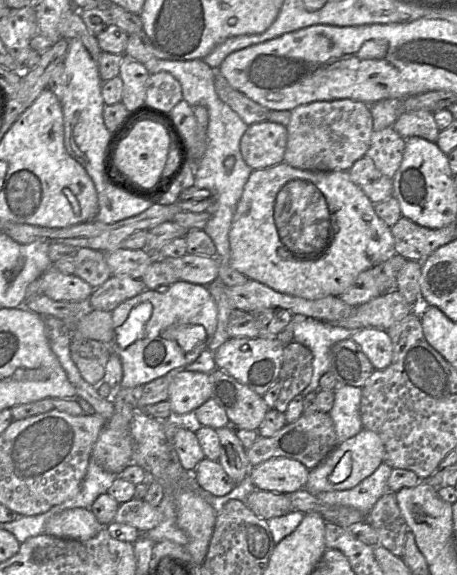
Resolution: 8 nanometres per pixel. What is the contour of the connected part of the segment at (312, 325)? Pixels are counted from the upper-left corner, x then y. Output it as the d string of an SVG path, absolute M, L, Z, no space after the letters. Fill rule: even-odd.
M294 315L291 323L293 341L309 348L313 354L313 372L310 383L300 393L303 397L320 390L321 376L330 370L330 349L338 341L349 339L352 332L338 325L315 318Z

